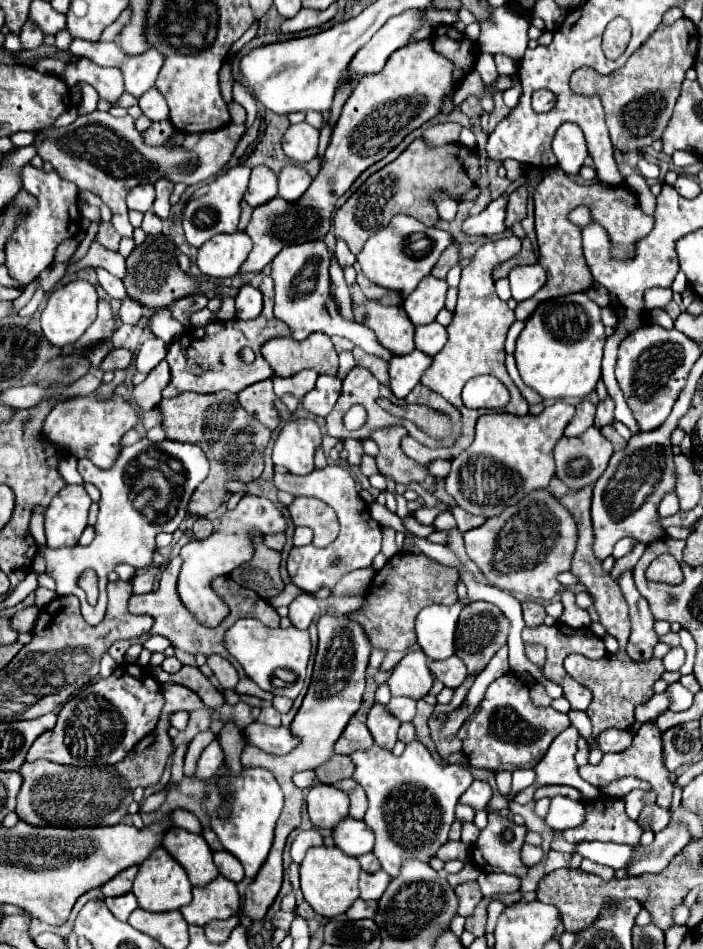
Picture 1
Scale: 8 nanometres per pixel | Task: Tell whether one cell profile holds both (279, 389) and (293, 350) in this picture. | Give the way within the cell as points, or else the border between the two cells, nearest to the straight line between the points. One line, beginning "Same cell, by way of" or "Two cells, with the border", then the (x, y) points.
Two cells, with the border (274, 374), (279, 377), (288, 378), (294, 376), (295, 374), (298, 374), (302, 370), (311, 369), (315, 370), (315, 372), (317, 372), (319, 375)

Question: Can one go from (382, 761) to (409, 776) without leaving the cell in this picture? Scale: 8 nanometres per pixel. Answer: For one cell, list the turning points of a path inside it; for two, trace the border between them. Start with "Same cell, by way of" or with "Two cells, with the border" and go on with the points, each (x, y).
Same cell, by way of (395, 776)

